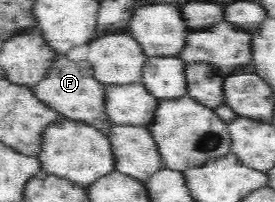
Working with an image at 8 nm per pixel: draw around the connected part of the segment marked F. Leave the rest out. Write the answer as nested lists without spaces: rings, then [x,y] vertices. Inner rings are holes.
[[[64,57],[54,60],[45,77],[32,89],[47,106],[60,112],[65,119],[83,121],[97,129],[107,130],[113,125],[108,115],[107,89],[108,85],[97,80],[93,65],[87,61],[70,61]]]

